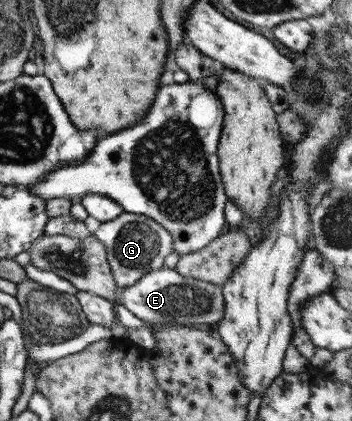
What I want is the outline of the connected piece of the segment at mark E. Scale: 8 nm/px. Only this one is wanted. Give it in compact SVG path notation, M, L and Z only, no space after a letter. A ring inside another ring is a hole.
M164 266L145 273L128 287L119 288L114 302L124 306L134 317L154 327L156 325L192 326L199 323L216 325L223 317L221 287L202 279L184 277L174 269Z

